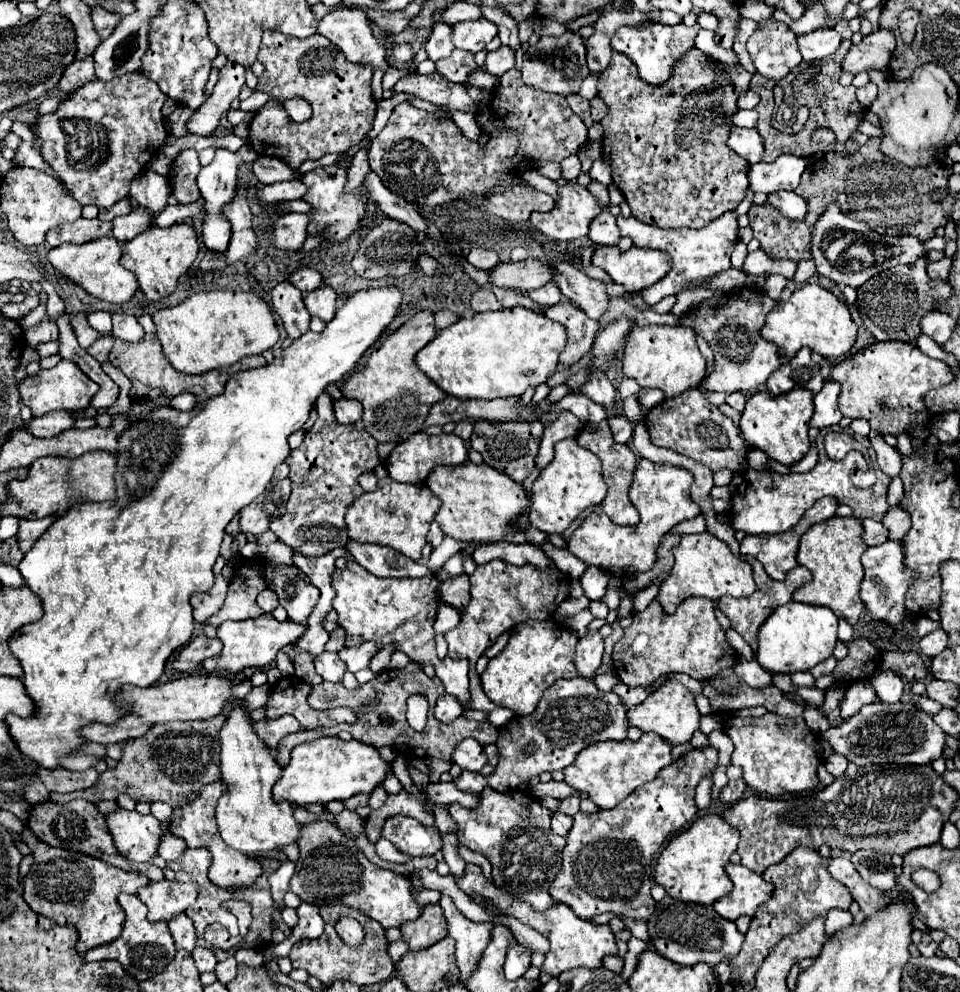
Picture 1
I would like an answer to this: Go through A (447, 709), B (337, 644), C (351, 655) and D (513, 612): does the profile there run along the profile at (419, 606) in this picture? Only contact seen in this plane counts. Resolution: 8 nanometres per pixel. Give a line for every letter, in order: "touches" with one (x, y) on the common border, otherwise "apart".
A: touches (456, 698)
B: touches (344, 634)
C: touches (365, 641)
D: touches (468, 676)

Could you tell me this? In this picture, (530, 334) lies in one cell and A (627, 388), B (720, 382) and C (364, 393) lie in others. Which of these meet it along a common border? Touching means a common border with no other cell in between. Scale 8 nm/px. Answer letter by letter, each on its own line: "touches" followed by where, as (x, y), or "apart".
A: apart
B: apart
C: touches (423, 371)

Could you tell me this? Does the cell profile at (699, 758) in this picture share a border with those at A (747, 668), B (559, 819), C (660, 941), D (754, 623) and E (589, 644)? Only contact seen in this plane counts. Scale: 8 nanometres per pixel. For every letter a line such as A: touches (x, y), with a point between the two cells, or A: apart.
A: apart
B: touches (571, 827)
C: touches (653, 912)
D: apart
E: apart

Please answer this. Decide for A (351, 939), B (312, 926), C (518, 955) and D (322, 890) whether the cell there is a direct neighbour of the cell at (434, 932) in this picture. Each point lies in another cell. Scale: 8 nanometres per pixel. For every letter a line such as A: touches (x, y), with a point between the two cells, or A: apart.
A: apart
B: apart
C: apart
D: touches (412, 919)

